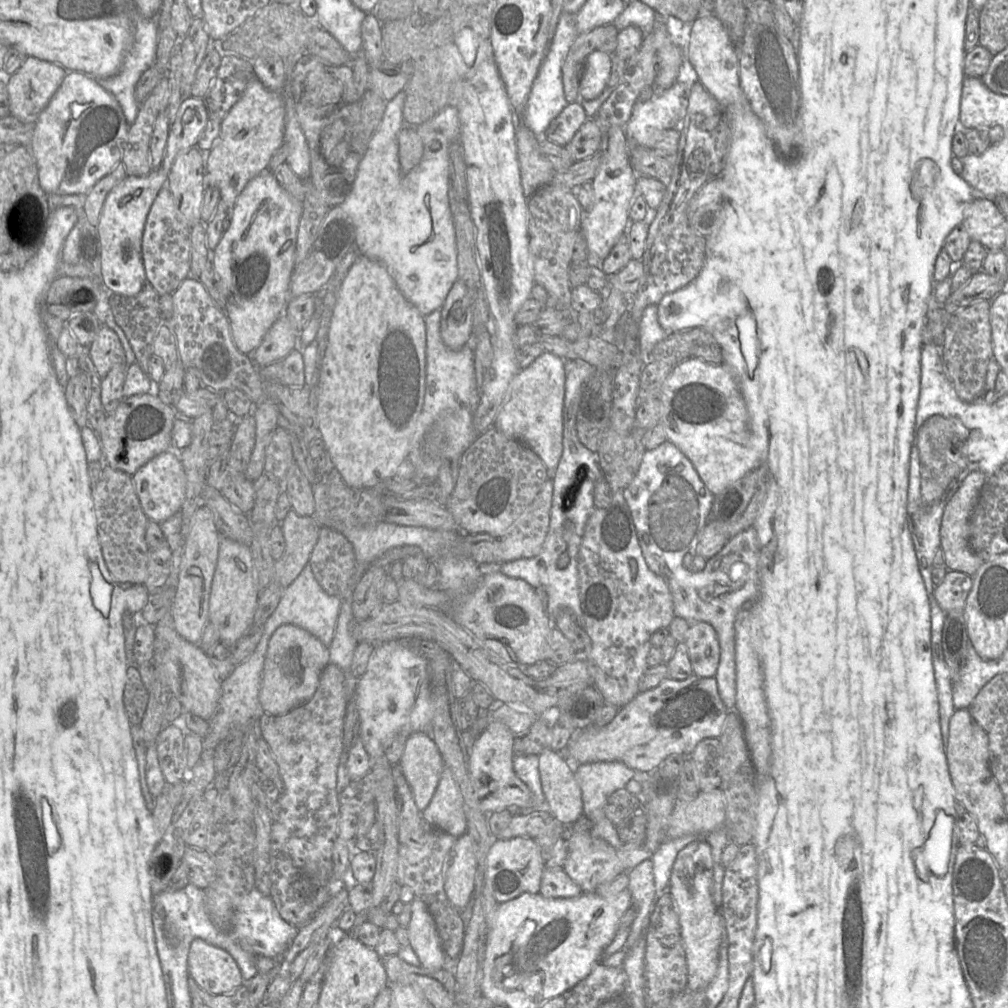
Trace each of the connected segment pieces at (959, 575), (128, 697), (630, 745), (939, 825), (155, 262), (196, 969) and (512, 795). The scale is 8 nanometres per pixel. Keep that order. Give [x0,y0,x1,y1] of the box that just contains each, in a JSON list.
[[933,570,972,612],[124,665,149,726],[564,674,728,773],[914,811,953,879],[142,184,190,296],[188,938,246,995],[469,722,534,813]]

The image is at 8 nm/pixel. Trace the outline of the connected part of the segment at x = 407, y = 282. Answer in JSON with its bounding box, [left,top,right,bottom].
[339,92,458,316]

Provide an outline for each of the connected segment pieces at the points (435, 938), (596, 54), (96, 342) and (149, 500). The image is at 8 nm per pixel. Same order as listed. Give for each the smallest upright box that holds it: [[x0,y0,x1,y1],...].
[[407,898,446,970],[579,50,612,100],[89,326,126,378],[132,451,186,523]]

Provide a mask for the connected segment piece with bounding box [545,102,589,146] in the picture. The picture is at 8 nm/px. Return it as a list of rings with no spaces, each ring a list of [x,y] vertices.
[[[568,103],[550,123],[545,131],[545,137],[554,144],[565,146],[588,119],[589,117],[580,103]]]

